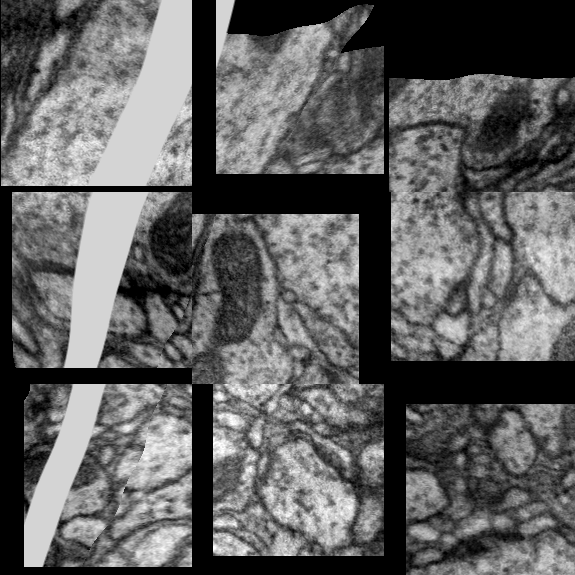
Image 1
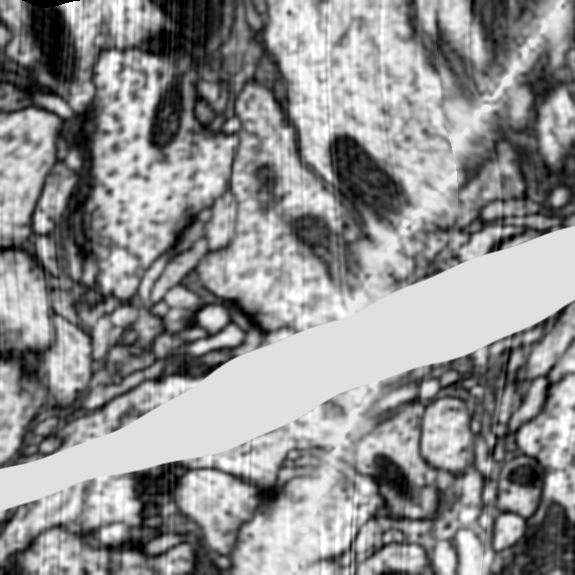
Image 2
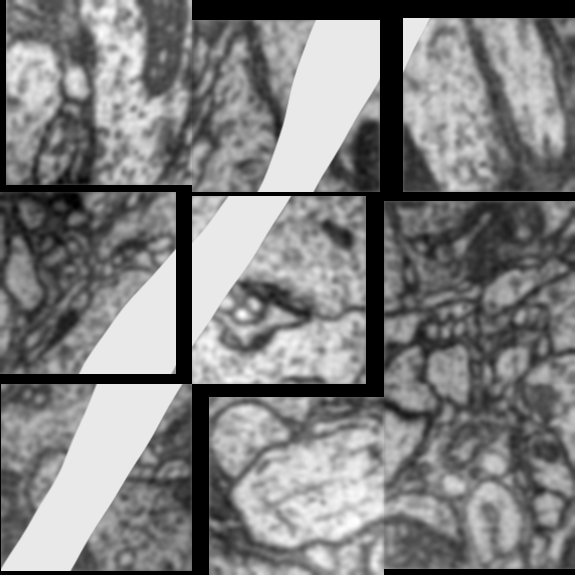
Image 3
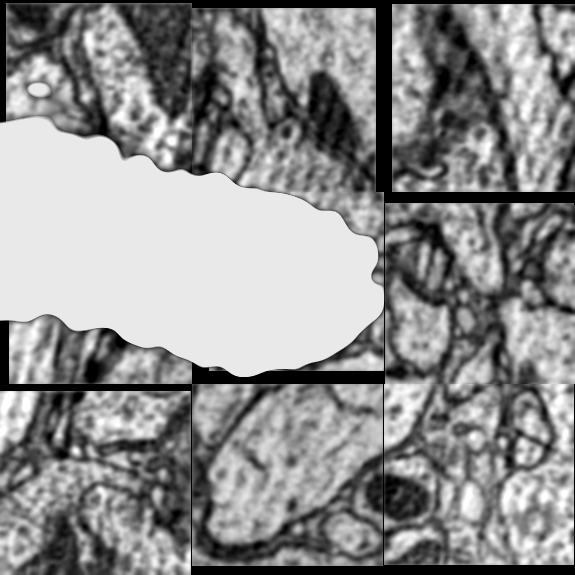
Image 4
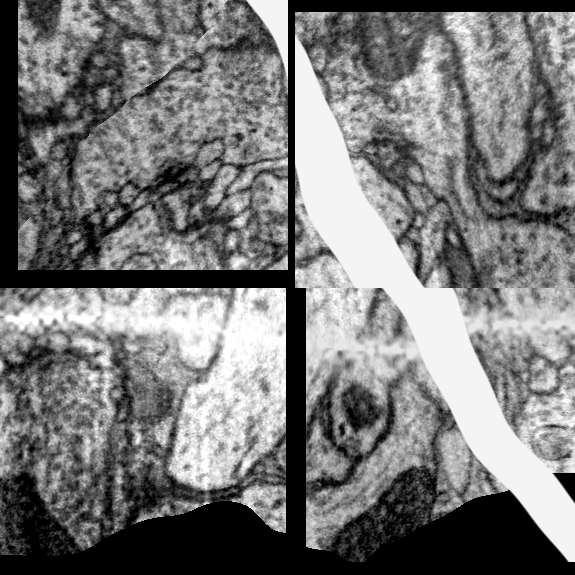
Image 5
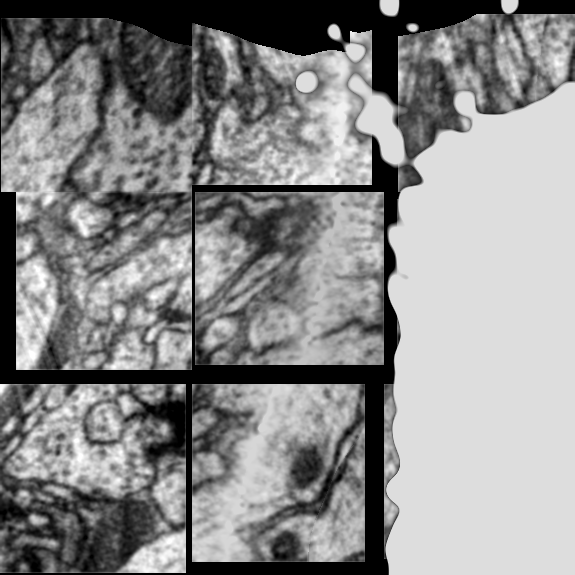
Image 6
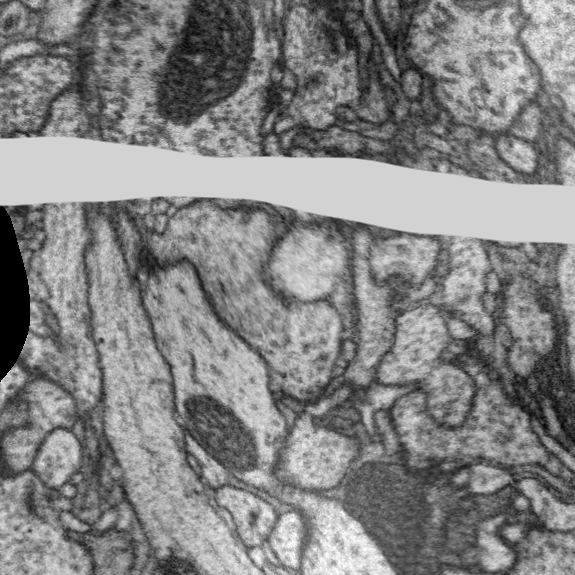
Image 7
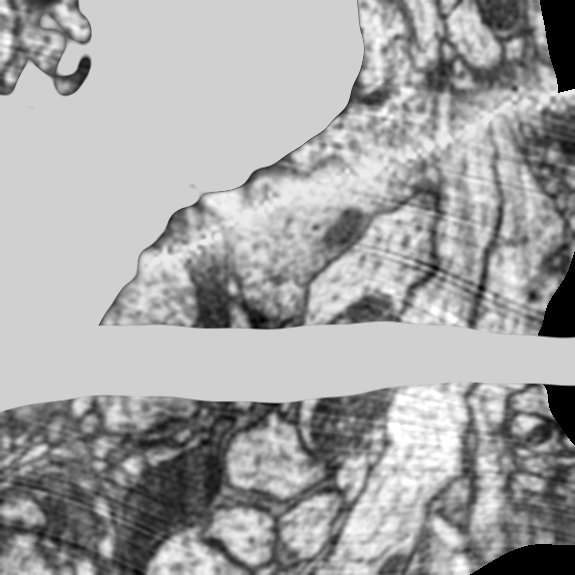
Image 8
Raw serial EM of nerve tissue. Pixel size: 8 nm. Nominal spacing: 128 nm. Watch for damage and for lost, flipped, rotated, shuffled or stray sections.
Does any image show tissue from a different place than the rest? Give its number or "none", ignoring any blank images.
none

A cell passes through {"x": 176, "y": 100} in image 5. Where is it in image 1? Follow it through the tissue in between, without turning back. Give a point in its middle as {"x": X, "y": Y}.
{"x": 236, "y": 365}

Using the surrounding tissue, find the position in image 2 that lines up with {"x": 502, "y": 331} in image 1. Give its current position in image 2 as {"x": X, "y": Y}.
{"x": 51, "y": 306}

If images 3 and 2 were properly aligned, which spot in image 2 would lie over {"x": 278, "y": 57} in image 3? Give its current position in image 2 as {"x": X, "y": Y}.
{"x": 296, "y": 87}

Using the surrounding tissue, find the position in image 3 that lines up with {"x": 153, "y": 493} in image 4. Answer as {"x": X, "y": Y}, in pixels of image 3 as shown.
{"x": 160, "y": 485}

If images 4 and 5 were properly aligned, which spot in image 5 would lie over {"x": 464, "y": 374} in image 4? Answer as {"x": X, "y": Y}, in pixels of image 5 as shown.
{"x": 429, "y": 276}

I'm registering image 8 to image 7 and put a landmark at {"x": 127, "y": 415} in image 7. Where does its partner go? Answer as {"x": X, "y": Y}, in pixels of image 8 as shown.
{"x": 446, "y": 401}

